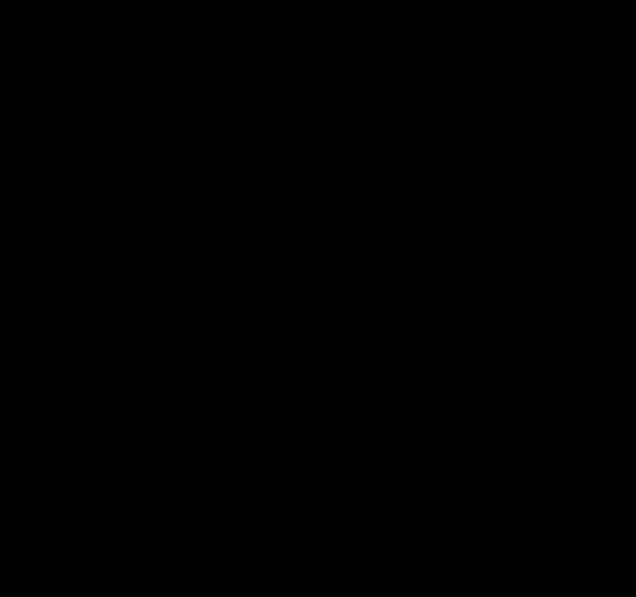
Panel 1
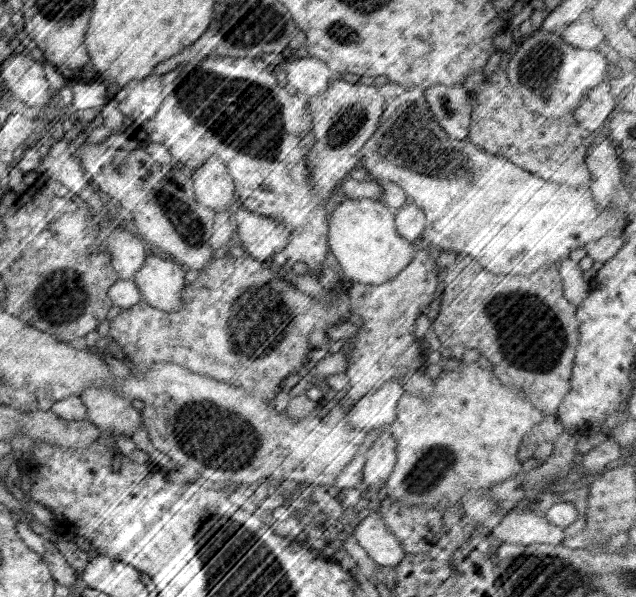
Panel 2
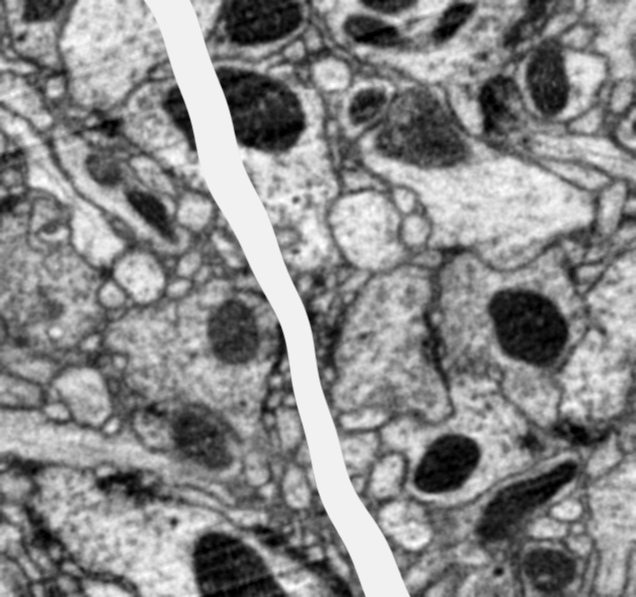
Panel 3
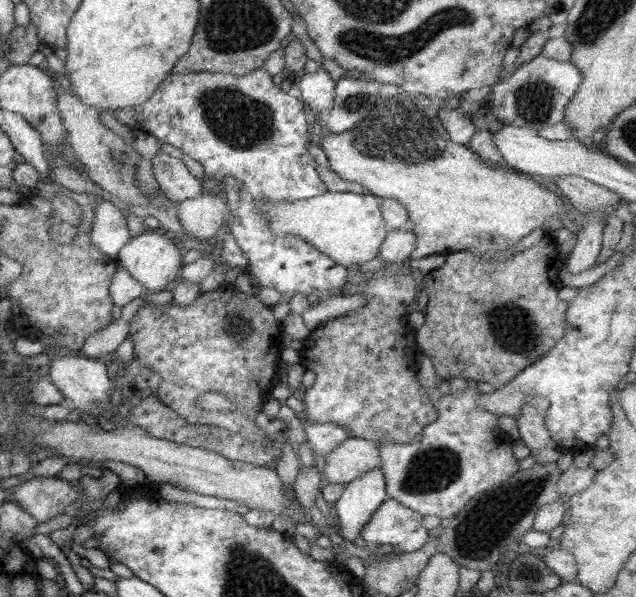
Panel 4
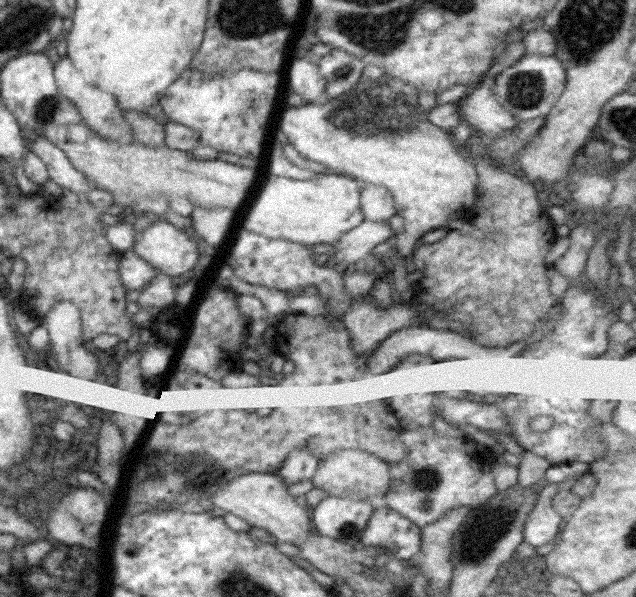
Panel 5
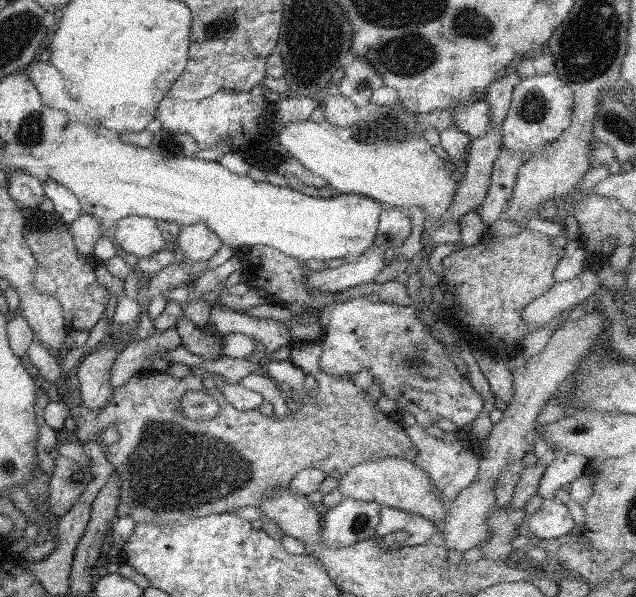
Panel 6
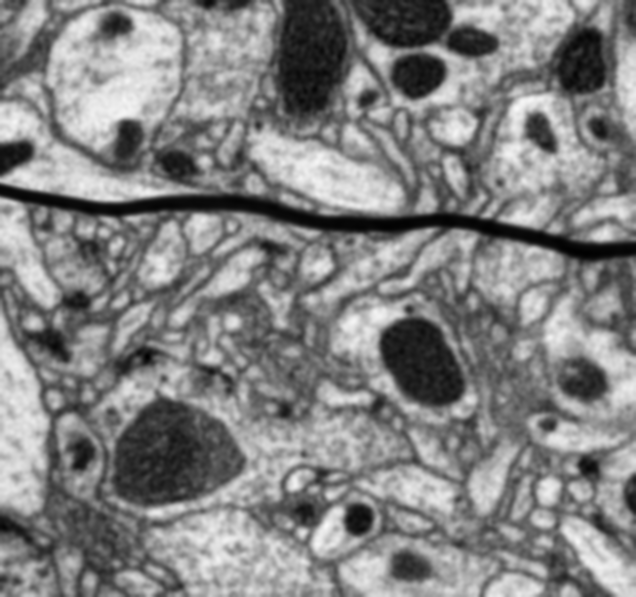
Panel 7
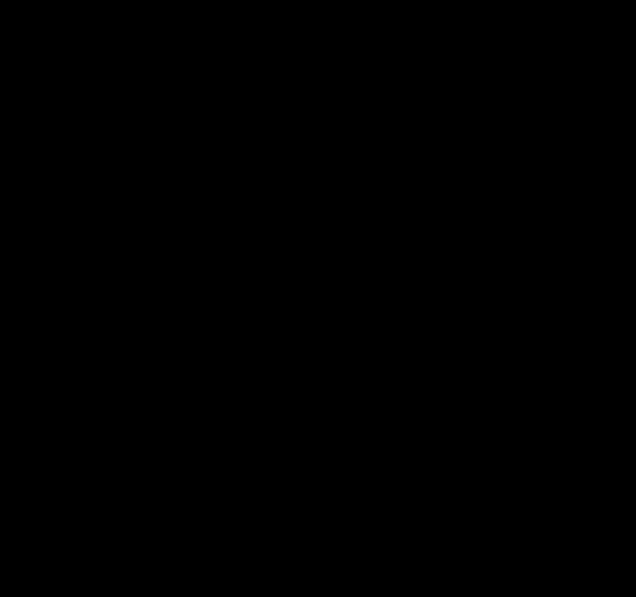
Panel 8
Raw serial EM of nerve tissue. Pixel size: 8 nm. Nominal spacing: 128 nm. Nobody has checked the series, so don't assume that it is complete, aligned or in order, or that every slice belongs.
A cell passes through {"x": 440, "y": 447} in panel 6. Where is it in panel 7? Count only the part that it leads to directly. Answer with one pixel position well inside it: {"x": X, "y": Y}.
{"x": 428, "y": 449}

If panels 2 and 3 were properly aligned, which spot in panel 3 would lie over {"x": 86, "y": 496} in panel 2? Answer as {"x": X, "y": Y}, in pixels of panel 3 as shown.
{"x": 70, "y": 503}

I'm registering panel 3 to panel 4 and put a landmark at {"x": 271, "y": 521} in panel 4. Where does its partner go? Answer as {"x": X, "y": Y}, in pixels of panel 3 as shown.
{"x": 259, "y": 526}

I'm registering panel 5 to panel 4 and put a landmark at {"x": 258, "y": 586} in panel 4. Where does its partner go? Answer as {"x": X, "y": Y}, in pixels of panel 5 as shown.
{"x": 238, "y": 585}

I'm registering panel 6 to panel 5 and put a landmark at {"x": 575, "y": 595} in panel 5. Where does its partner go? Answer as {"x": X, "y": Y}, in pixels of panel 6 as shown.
{"x": 580, "y": 585}

